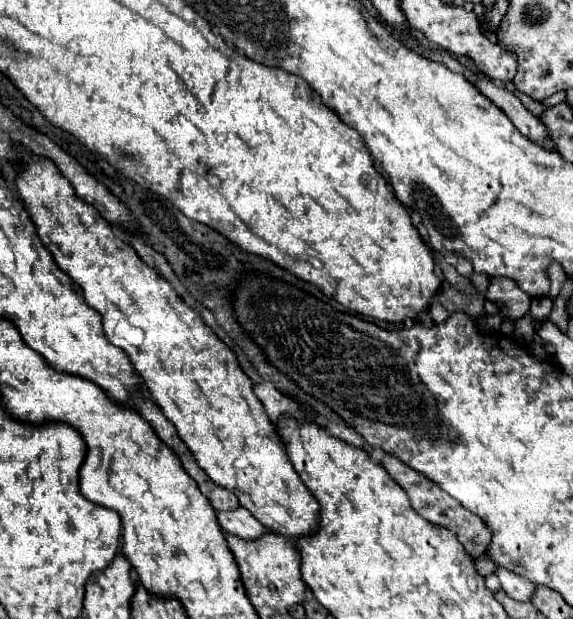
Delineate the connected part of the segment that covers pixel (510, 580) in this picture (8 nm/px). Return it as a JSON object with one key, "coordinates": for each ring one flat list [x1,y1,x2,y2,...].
{"coordinates":[[498,569,498,571,496,571,496,577,500,579,502,589,504,589,514,601,526,603,526,601,532,599,532,595,534,595,534,591,536,591,536,585,534,585,532,581,520,577,520,575,516,575,516,573,508,571,508,569]]}

